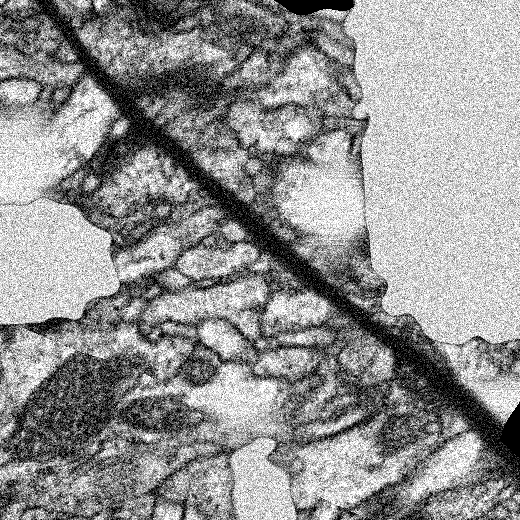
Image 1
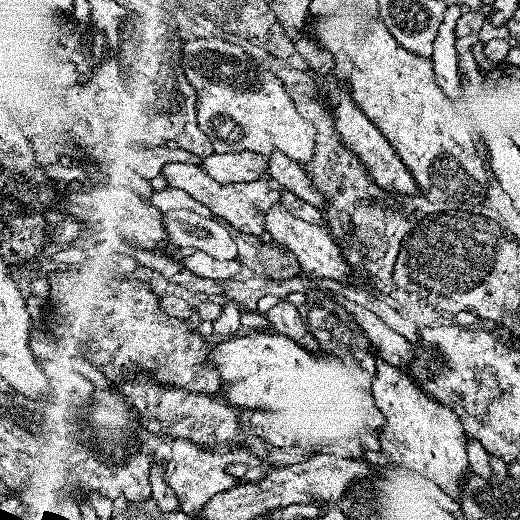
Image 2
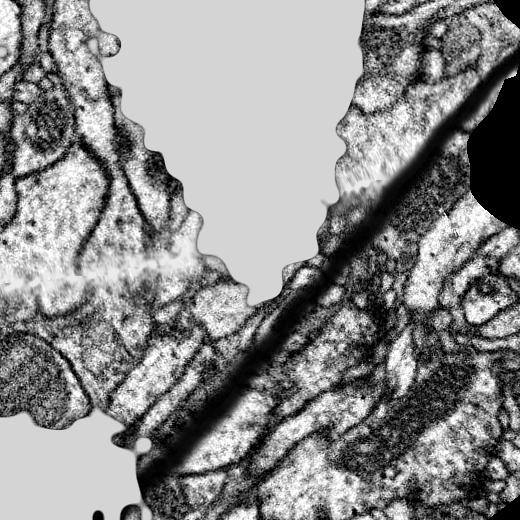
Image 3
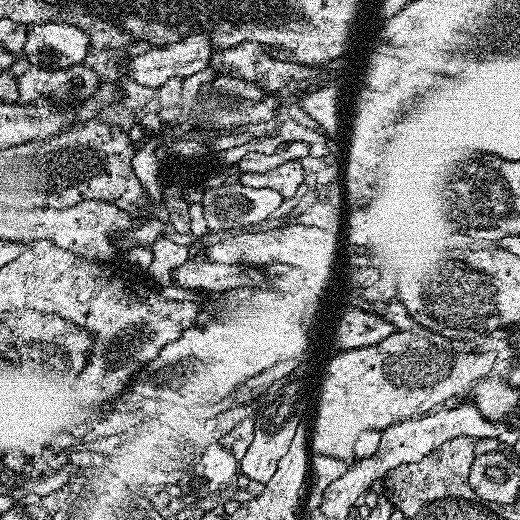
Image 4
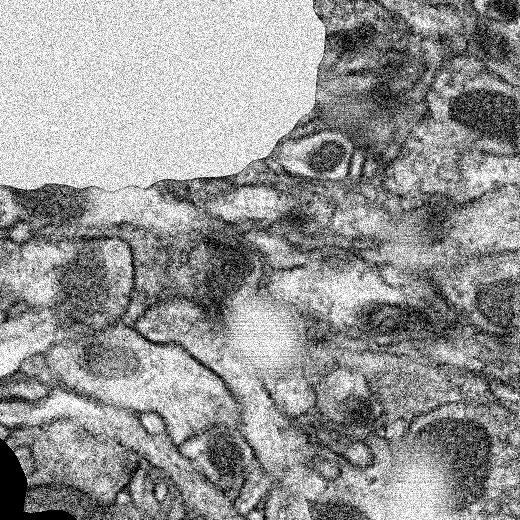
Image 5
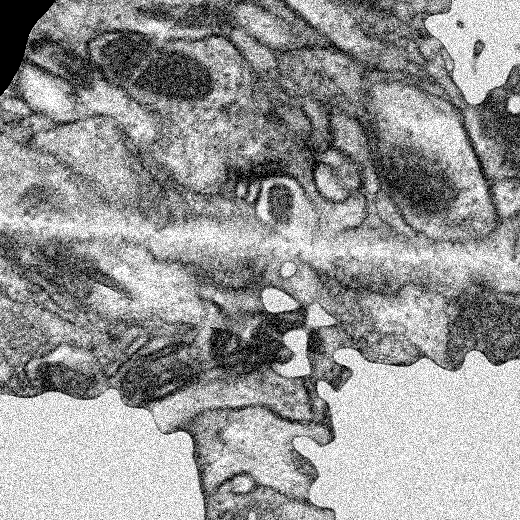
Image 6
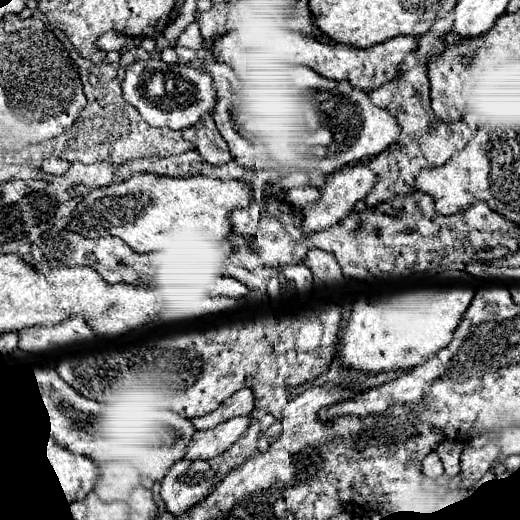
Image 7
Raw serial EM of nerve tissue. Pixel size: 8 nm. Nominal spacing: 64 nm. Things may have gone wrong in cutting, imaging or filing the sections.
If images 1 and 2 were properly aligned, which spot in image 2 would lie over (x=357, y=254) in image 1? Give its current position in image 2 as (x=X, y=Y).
(x=345, y=340)

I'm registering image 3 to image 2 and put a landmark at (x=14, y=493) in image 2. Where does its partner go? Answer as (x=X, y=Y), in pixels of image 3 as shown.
(x=486, y=454)

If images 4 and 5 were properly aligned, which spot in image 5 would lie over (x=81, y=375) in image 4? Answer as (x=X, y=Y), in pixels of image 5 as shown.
(x=466, y=313)

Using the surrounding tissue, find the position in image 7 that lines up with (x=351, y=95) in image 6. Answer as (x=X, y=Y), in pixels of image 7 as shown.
(x=333, y=333)

